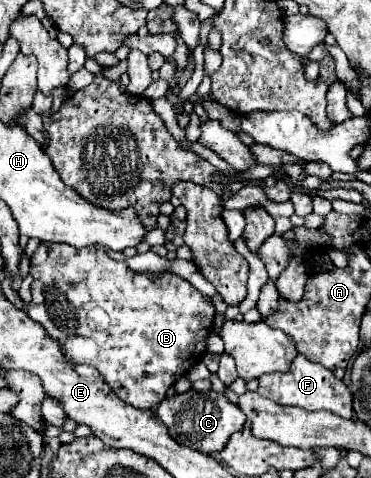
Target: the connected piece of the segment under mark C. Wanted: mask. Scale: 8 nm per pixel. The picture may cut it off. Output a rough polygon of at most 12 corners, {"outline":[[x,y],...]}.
{"outline":[[188,390],[156,414],[182,446],[220,452],[244,412],[224,394]]}

